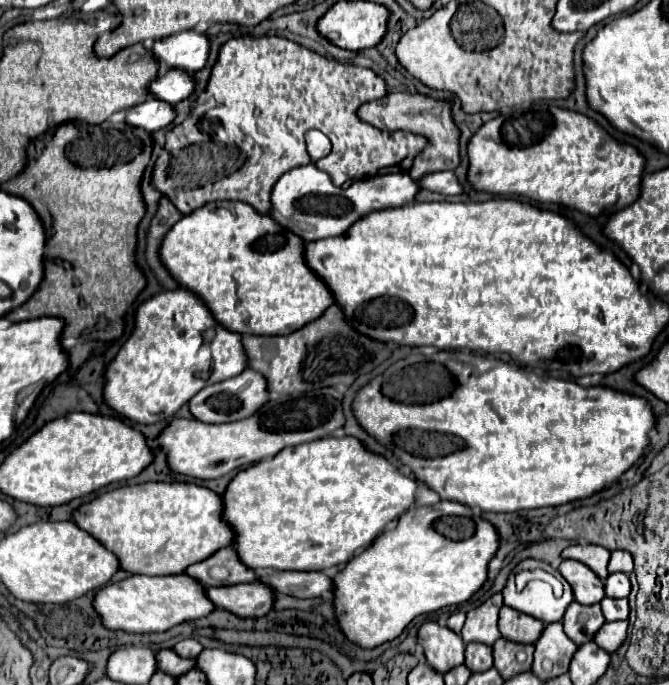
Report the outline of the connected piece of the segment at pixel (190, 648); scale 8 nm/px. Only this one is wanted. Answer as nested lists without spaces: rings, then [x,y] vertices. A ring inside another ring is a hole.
[[[187,638],[175,644],[175,652],[183,658],[197,658],[199,652],[203,652],[203,646],[195,638]]]

